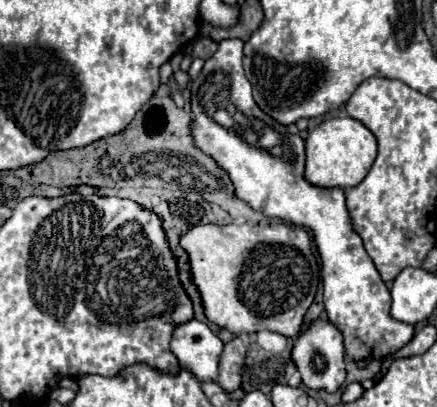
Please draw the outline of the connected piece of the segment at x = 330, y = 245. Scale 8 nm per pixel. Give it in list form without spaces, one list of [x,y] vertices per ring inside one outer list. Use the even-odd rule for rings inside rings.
[[[221,40],[217,52],[205,62],[201,74],[189,82],[193,144],[231,176],[235,196],[239,200],[265,216],[281,218],[313,230],[323,262],[321,276],[325,288],[325,310],[329,320],[343,332],[347,356],[359,364],[381,360],[413,338],[413,326],[401,324],[389,316],[391,294],[373,260],[369,260],[361,238],[351,230],[343,190],[311,186],[303,178],[305,142],[301,136],[289,134],[283,124],[267,116],[255,104],[251,84],[241,66],[241,56],[243,40]],[[217,112],[227,112],[231,126],[227,122],[219,122],[215,118]]]

